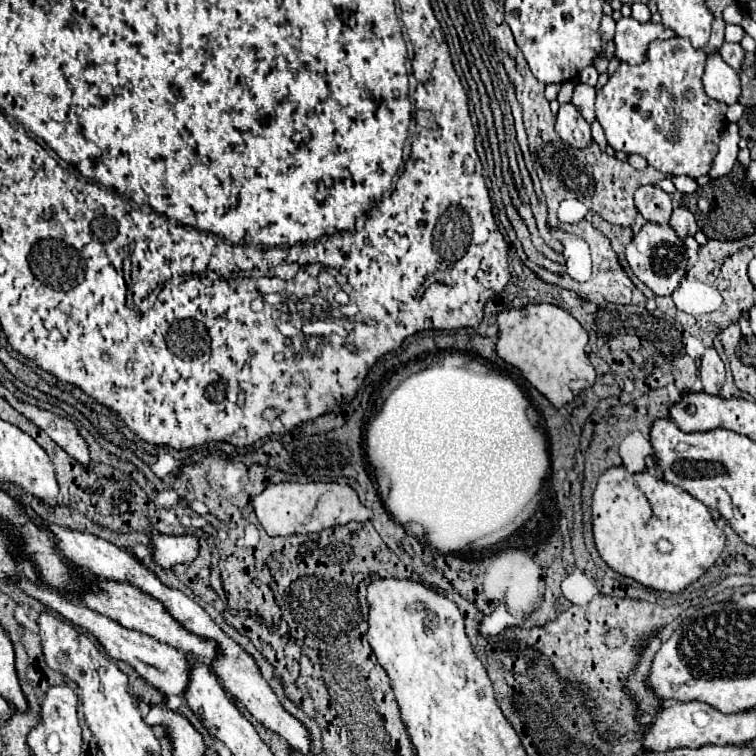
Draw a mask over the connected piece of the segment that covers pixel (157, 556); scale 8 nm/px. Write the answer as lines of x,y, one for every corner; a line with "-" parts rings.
151,531
149,547
153,561
169,571
179,563
191,563
199,553
199,539
195,535
163,535
159,531

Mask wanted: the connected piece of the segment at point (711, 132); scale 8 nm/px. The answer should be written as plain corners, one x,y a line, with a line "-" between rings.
673,37
667,41
657,41
649,45
647,61
641,65
621,63
617,73
607,81
607,85
597,93
595,113
601,123
607,143
615,151
637,153
647,159
651,167
663,171
665,175
687,175
697,179
709,173
713,159
719,149
719,135
725,127
725,111
727,105
711,99
701,83
701,75
705,71
705,51
693,49
687,39

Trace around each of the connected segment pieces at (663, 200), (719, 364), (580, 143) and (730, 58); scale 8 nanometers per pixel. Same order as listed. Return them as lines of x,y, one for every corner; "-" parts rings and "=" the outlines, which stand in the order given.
645,185
635,191
635,205
639,213
649,221
657,225
667,225
671,219
671,197
657,185
=
707,347
705,355
701,357
701,367
699,367
699,377
705,385
705,393
709,395
719,395
719,389
717,389
717,383
723,383
725,381
725,367
723,367
723,361
721,357
717,355
715,347
=
573,103
561,105
557,113
557,125
555,125
559,137
569,143
571,147
585,149
591,143
591,129
589,123
583,119
583,115
577,111
=
723,43
723,47
719,49
719,55
731,69
739,71
741,65
743,65
745,51
743,51
743,47
739,43

